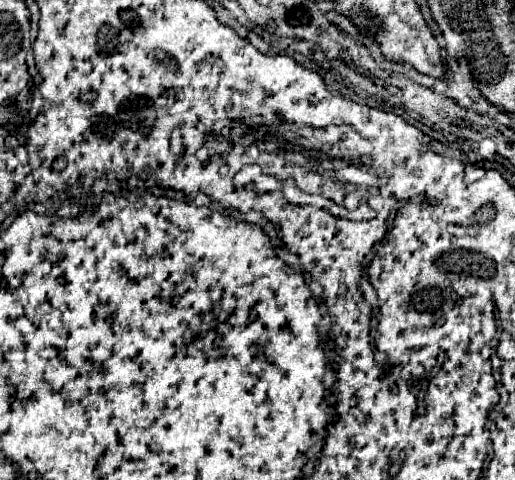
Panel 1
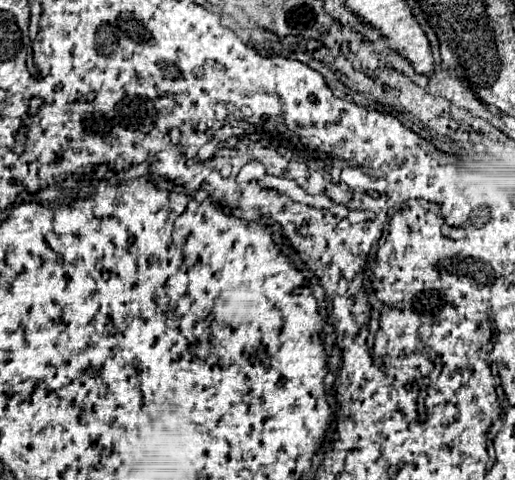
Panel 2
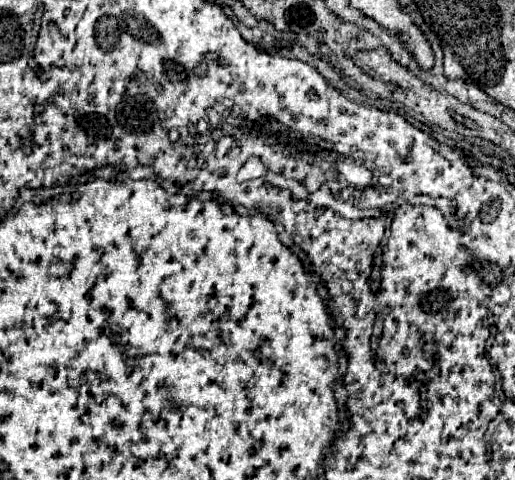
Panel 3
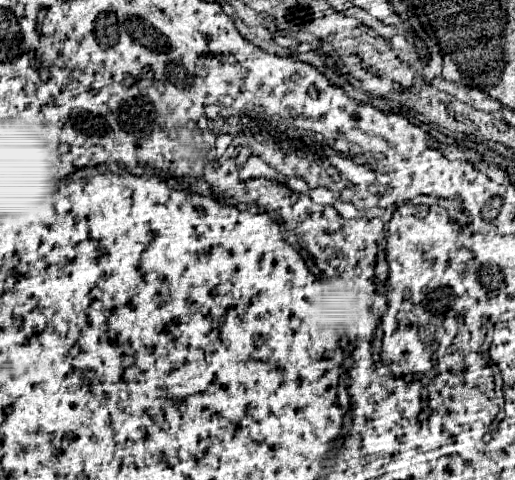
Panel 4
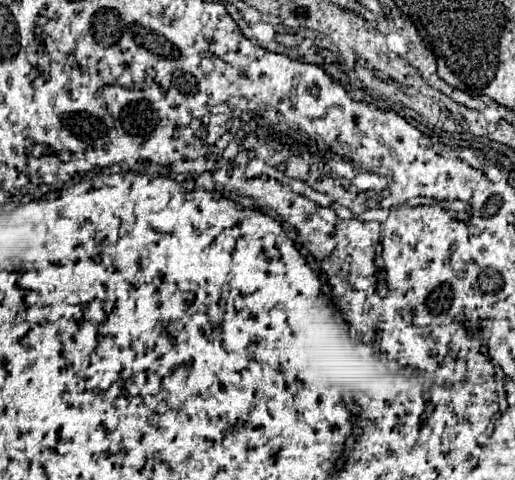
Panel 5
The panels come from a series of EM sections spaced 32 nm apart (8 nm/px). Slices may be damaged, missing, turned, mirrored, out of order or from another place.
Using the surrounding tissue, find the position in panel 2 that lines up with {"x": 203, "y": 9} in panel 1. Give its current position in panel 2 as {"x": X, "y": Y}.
{"x": 202, "y": 16}

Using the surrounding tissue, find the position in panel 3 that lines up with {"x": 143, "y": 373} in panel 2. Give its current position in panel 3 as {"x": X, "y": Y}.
{"x": 146, "y": 368}

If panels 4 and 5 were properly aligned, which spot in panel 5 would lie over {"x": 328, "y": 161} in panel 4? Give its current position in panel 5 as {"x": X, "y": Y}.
{"x": 327, "y": 166}

